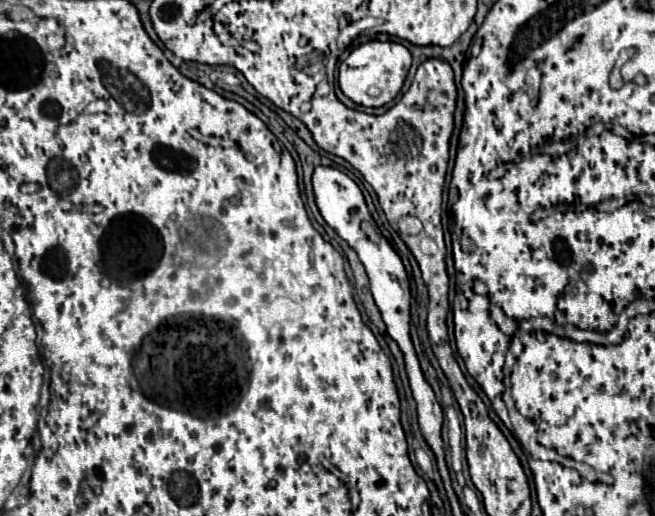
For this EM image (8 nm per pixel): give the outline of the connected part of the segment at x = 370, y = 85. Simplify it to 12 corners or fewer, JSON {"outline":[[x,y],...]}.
{"outline":[[370,40],[340,64],[340,88],[360,106],[400,92],[412,54]]}

